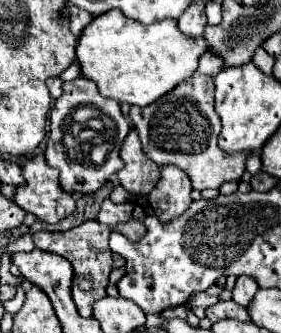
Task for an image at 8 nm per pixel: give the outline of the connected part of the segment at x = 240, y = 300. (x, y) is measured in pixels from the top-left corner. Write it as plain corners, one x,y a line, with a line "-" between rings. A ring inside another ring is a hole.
237,276
237,282
235,282
235,288
233,288
233,300
241,306
247,306
247,302
251,302
251,298
255,296
257,292
257,284
255,284
255,278
251,276

